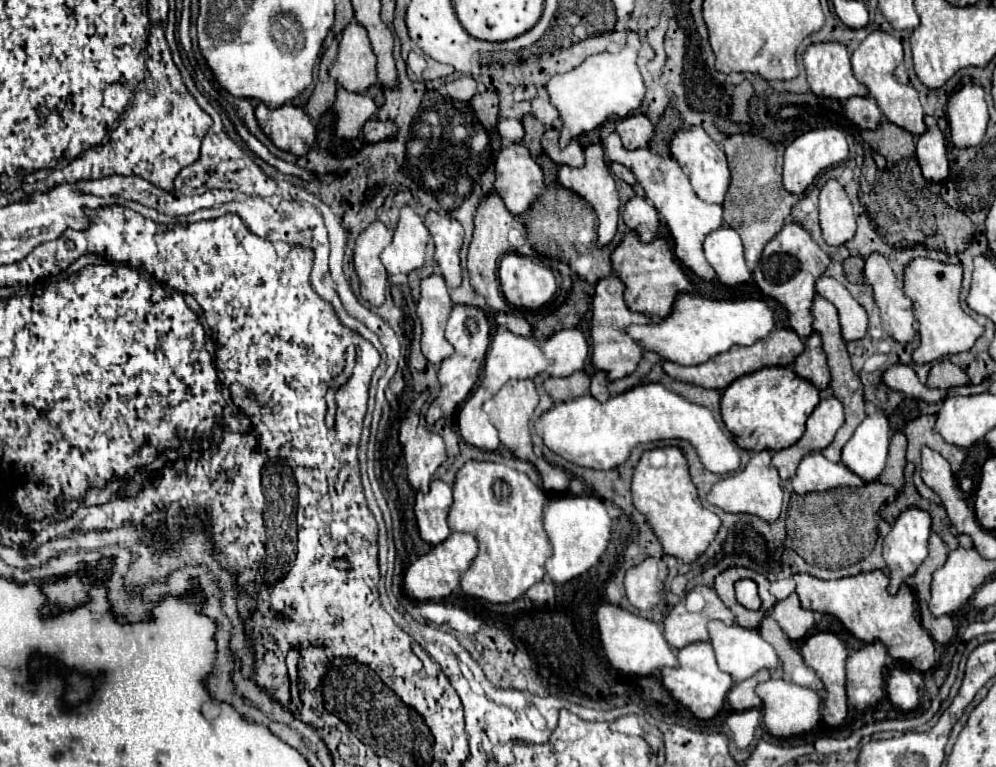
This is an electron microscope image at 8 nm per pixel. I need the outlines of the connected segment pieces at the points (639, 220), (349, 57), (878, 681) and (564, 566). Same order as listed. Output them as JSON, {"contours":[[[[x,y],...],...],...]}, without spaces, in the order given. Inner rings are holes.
{"contours":[[[[631,198],[623,210],[623,220],[631,230],[639,234],[641,242],[651,242],[653,238],[657,238],[659,214],[647,198]]],[[[349,24],[343,30],[339,54],[329,74],[349,92],[365,92],[369,86],[377,84],[377,58],[363,26]]],[[[881,642],[867,644],[847,662],[847,698],[857,710],[877,704],[885,696],[887,650]]],[[[585,496],[585,498],[553,498],[547,502],[545,514],[545,532],[553,546],[553,556],[547,560],[545,568],[553,582],[563,584],[573,580],[575,576],[587,572],[591,566],[599,562],[605,554],[609,538],[611,538],[611,516],[601,498]]]]}

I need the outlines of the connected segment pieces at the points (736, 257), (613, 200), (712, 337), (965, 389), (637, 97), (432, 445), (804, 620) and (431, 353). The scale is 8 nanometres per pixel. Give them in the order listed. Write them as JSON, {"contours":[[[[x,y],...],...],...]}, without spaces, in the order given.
{"contours":[[[[721,226],[705,238],[703,244],[707,262],[715,268],[717,278],[727,286],[737,286],[751,280],[751,272],[743,258],[743,244],[739,234],[729,228]]],[[[591,144],[585,148],[585,166],[583,168],[571,168],[571,166],[561,166],[559,168],[559,182],[577,192],[581,198],[585,198],[593,210],[597,212],[598,217],[598,238],[597,246],[603,247],[609,244],[617,232],[617,218],[619,218],[619,198],[617,198],[617,188],[615,188],[615,180],[609,174],[609,168],[605,164],[605,152],[601,144]]],[[[679,294],[673,312],[657,324],[629,326],[627,332],[645,350],[657,352],[661,358],[675,364],[695,366],[707,362],[709,358],[729,350],[731,346],[751,346],[753,342],[765,338],[775,328],[773,312],[763,300],[705,300],[699,296]]],[[[893,364],[881,374],[881,382],[891,390],[909,394],[913,398],[921,398],[927,402],[941,402],[943,398],[955,395],[974,395],[974,385],[969,384],[951,390],[931,390],[923,386],[915,374],[915,370],[907,364]]],[[[631,32],[631,36],[627,38],[627,46],[619,54],[609,54],[609,52],[593,54],[577,68],[565,74],[557,74],[549,80],[547,92],[563,122],[561,138],[559,138],[561,148],[565,148],[573,138],[599,128],[607,118],[611,116],[625,118],[641,106],[641,100],[645,96],[645,86],[641,80],[641,72],[637,68],[639,48],[641,48],[639,36]]],[[[409,410],[399,432],[407,462],[407,478],[413,488],[429,490],[433,472],[447,460],[445,442],[439,434],[419,424],[419,412]]],[[[791,594],[789,598],[777,602],[771,610],[769,616],[773,620],[777,620],[777,624],[781,626],[781,630],[795,642],[803,640],[807,636],[807,632],[813,628],[815,624],[815,612],[805,610],[797,598],[797,594]]],[[[433,272],[421,280],[421,298],[417,302],[417,316],[423,324],[421,350],[429,362],[439,366],[455,350],[445,338],[445,324],[453,304],[441,274]]]]}

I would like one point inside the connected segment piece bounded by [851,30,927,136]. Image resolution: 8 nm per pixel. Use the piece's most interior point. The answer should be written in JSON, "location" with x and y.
{"location":[873,62]}

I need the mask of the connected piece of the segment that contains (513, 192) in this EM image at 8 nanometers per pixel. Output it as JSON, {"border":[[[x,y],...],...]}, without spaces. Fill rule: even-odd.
{"border":[[[523,144],[505,146],[495,160],[495,192],[503,198],[507,210],[515,216],[523,216],[529,206],[543,194],[545,176],[539,164],[529,156],[529,150]]]}

